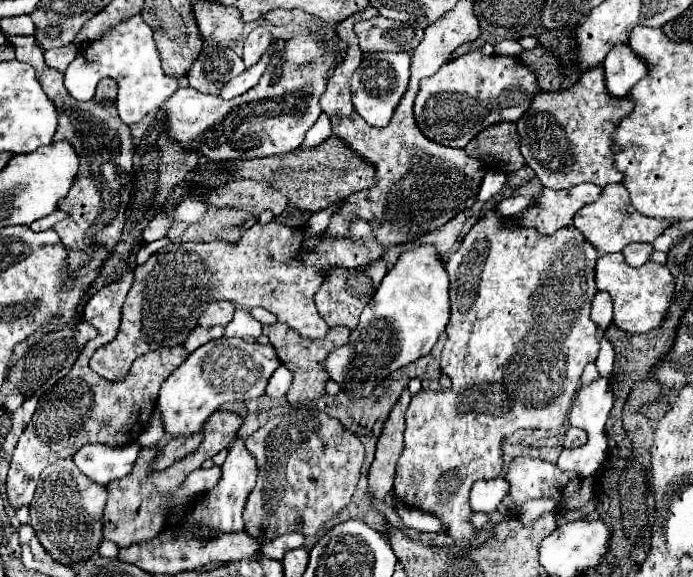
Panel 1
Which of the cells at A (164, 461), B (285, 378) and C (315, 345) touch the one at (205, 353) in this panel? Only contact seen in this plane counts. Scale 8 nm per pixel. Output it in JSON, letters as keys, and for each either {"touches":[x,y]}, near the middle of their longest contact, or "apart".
{"A":{"touches":[188,435]},"B":{"touches":[269,378]},"C":{"touches":[276,352]}}

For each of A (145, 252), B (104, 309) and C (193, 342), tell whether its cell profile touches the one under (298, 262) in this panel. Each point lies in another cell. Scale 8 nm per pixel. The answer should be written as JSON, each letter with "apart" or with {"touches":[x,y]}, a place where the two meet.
{"A":{"touches":[153,254]},"B":{"touches":[122,305]},"C":{"touches":[189,334]}}

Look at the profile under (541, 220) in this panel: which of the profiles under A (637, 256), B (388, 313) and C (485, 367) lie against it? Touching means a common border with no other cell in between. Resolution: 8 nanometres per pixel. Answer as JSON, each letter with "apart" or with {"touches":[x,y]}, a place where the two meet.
{"A":"apart","B":"apart","C":{"touches":[542,233]}}

